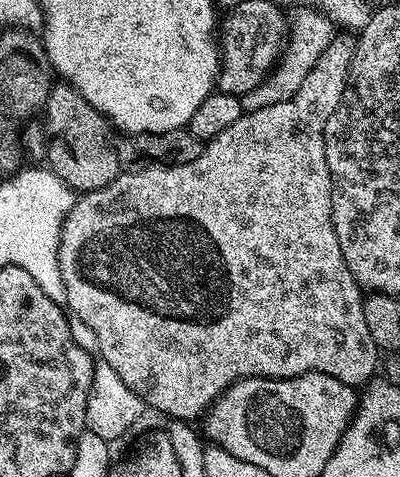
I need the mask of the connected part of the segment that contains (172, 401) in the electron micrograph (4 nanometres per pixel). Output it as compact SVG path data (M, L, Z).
M342 31L339 37L338 34L331 36L324 55L320 55L316 67L312 67L312 71L308 71L307 77L304 78L304 83L300 83L300 91L296 91L296 95L292 95L287 101L272 103L272 107L260 107L260 111L243 112L242 117L236 119L236 123L232 123L232 127L220 131L220 135L216 135L212 140L205 142L202 146L202 153L196 155L196 159L192 159L192 163L153 165L135 173L119 172L117 179L108 183L108 187L100 187L91 193L81 194L75 200L74 206L68 211L62 223L58 243L58 262L60 263L60 275L64 279L64 291L66 292L65 308L73 316L79 317L84 323L88 323L88 327L92 327L92 332L96 334L96 339L100 342L100 351L97 356L108 359L108 367L112 367L112 371L116 371L116 375L120 375L120 379L124 379L126 386L142 400L143 406L150 408L151 405L156 412L163 413L166 419L197 422L197 417L199 420L206 410L214 404L215 399L242 377L299 377L305 373L323 373L335 377L340 383L362 387L375 376L375 374L373 375L374 368L377 365L379 368L380 357L378 361L378 356L380 356L380 350L378 344L372 339L372 335L368 335L368 323L364 323L363 290L358 288L356 279L352 279L352 271L348 271L348 263L344 263L344 255L340 255L340 239L336 239L336 227L334 226L334 184L330 178L330 168L326 158L326 124L344 95L346 80L350 78L350 60L354 58L356 41L353 36L349 37L349 35L351 36L349 32Z

